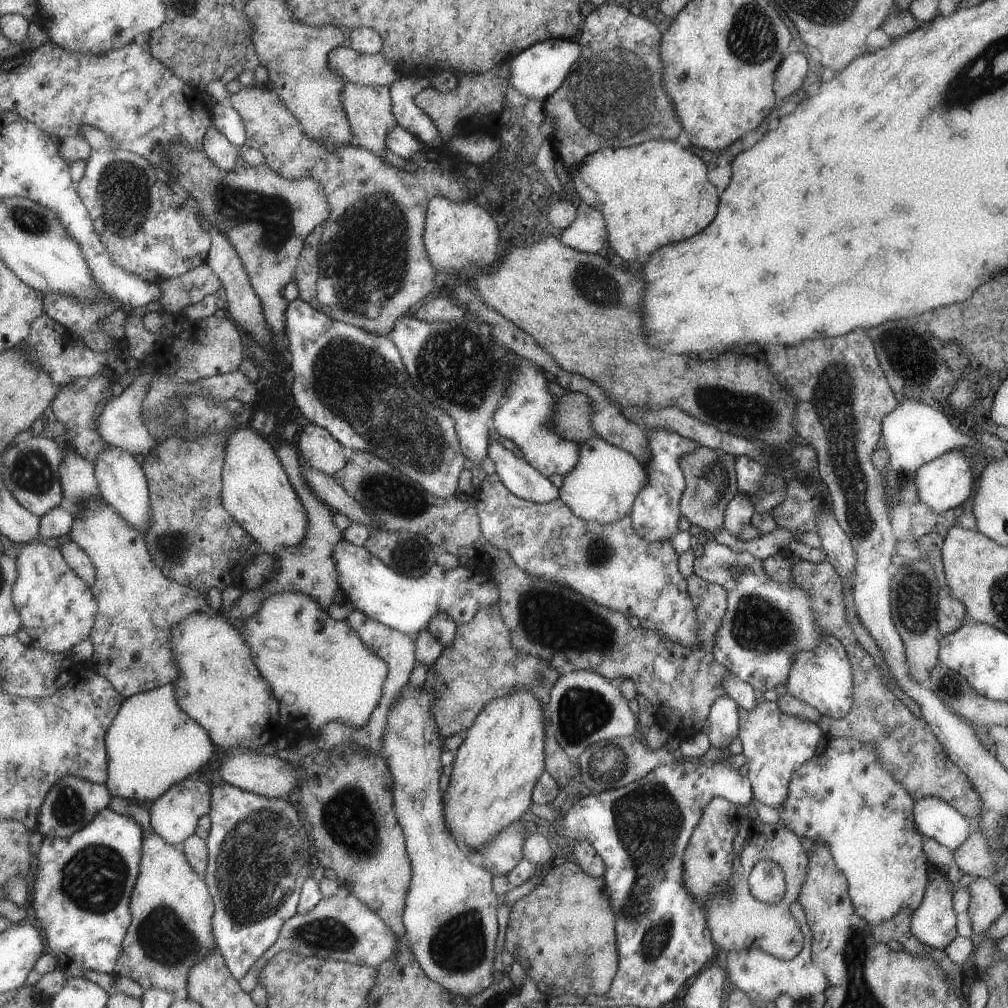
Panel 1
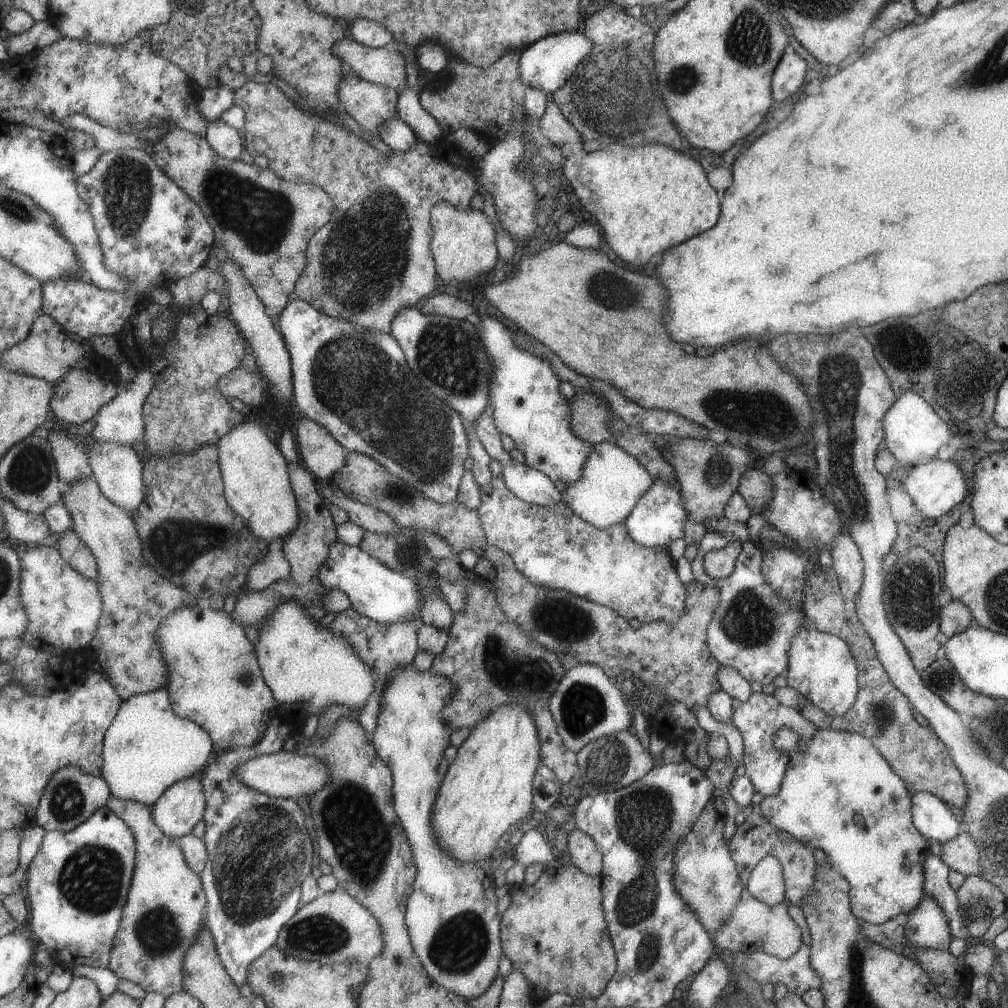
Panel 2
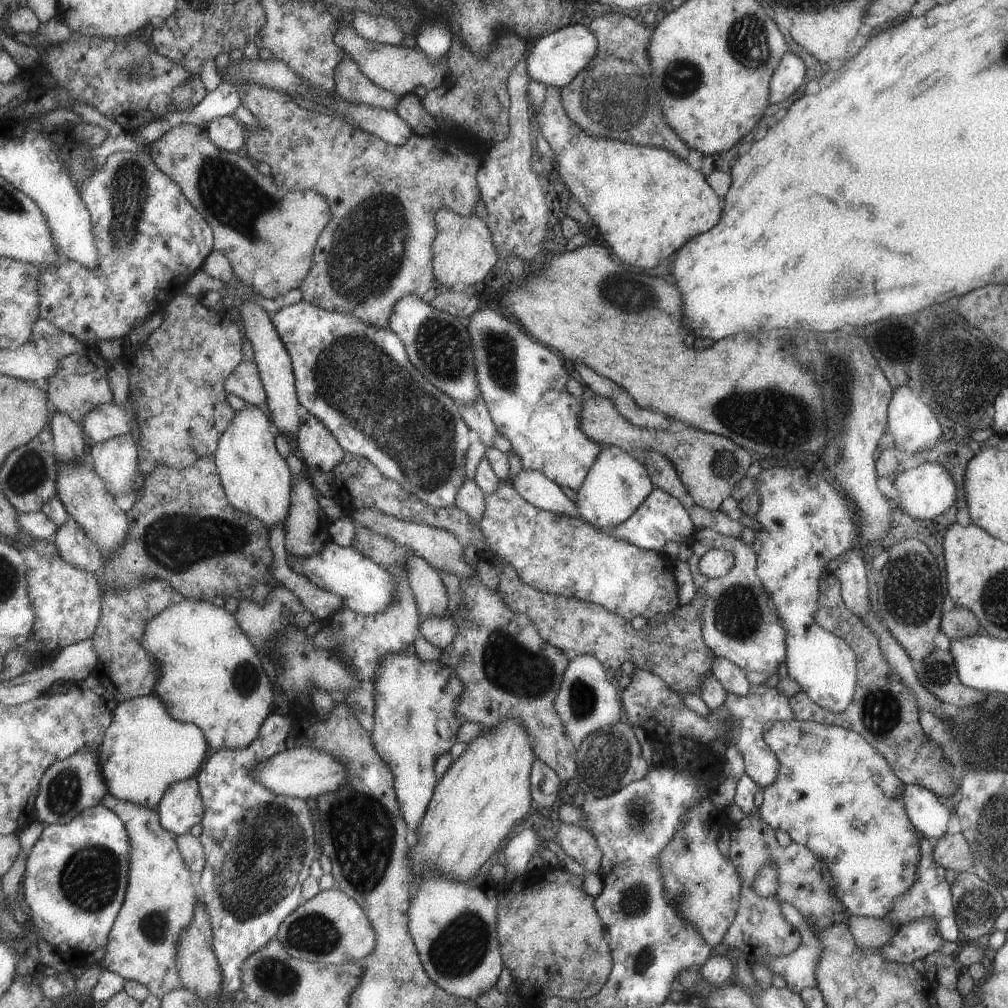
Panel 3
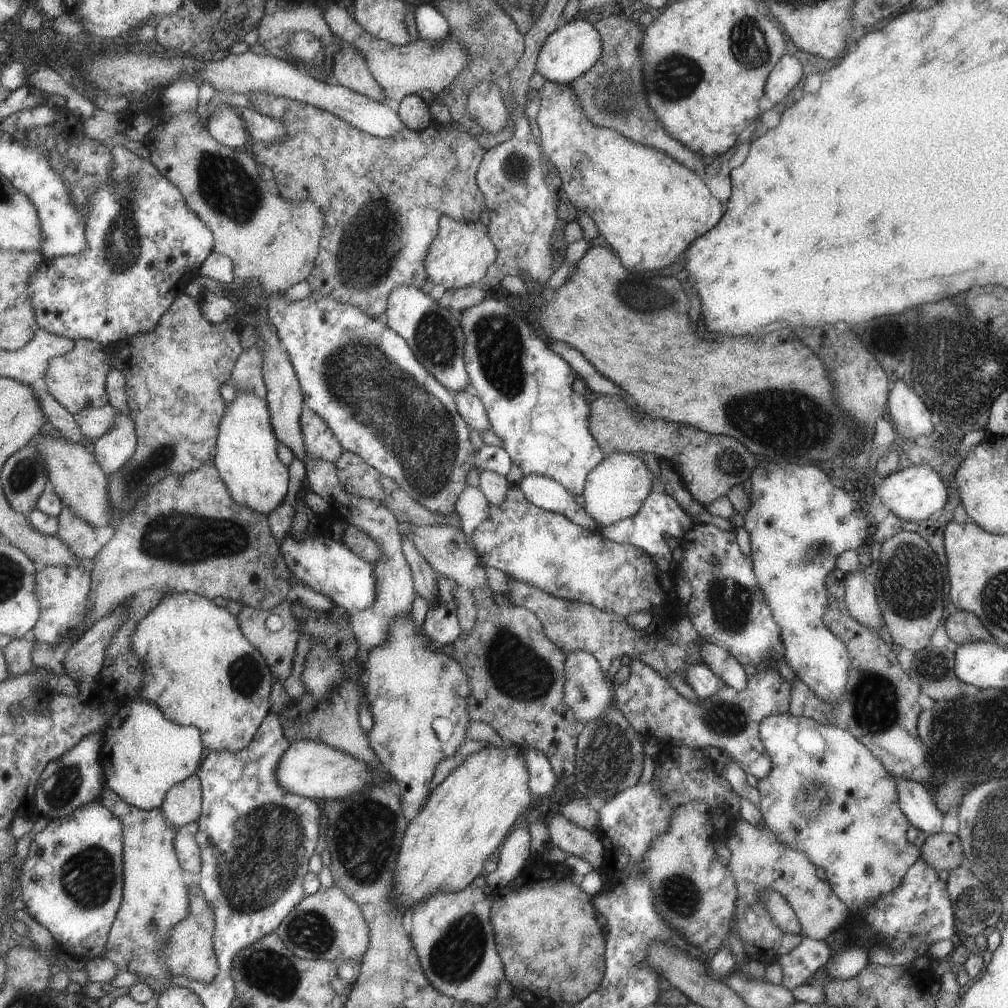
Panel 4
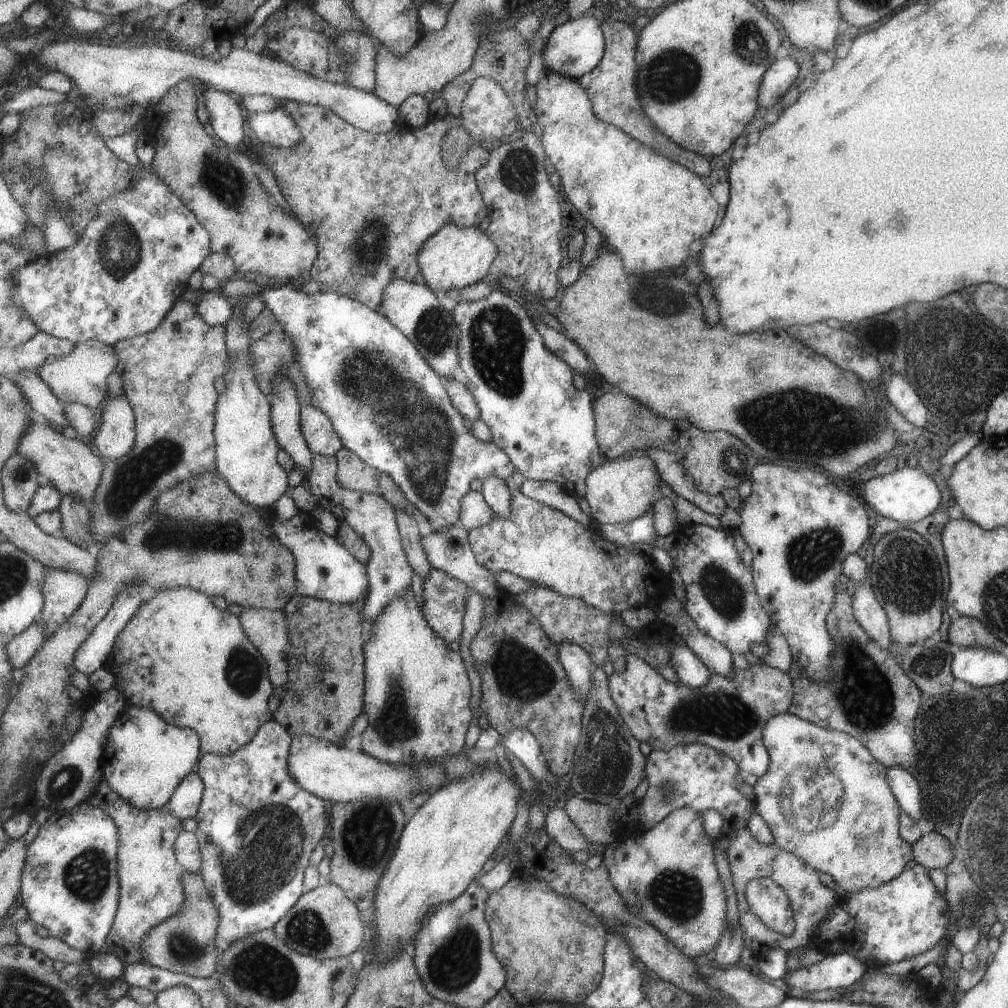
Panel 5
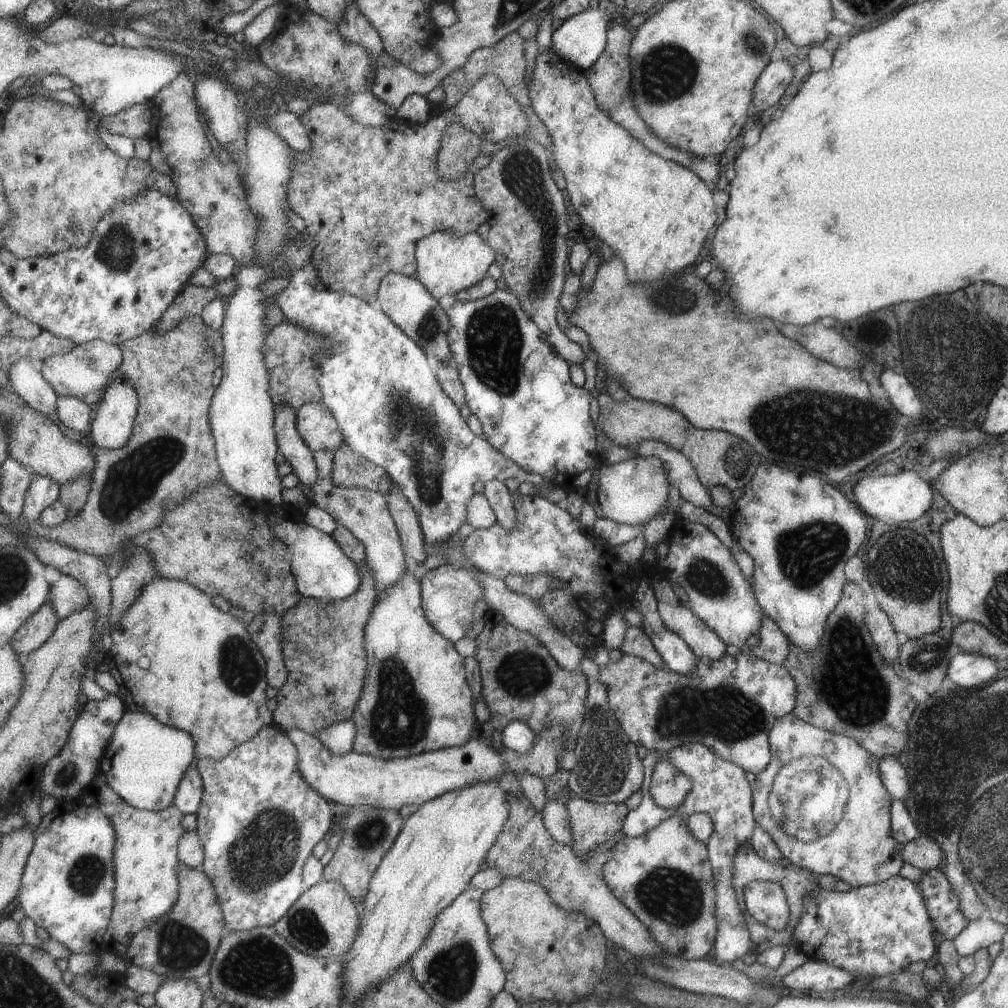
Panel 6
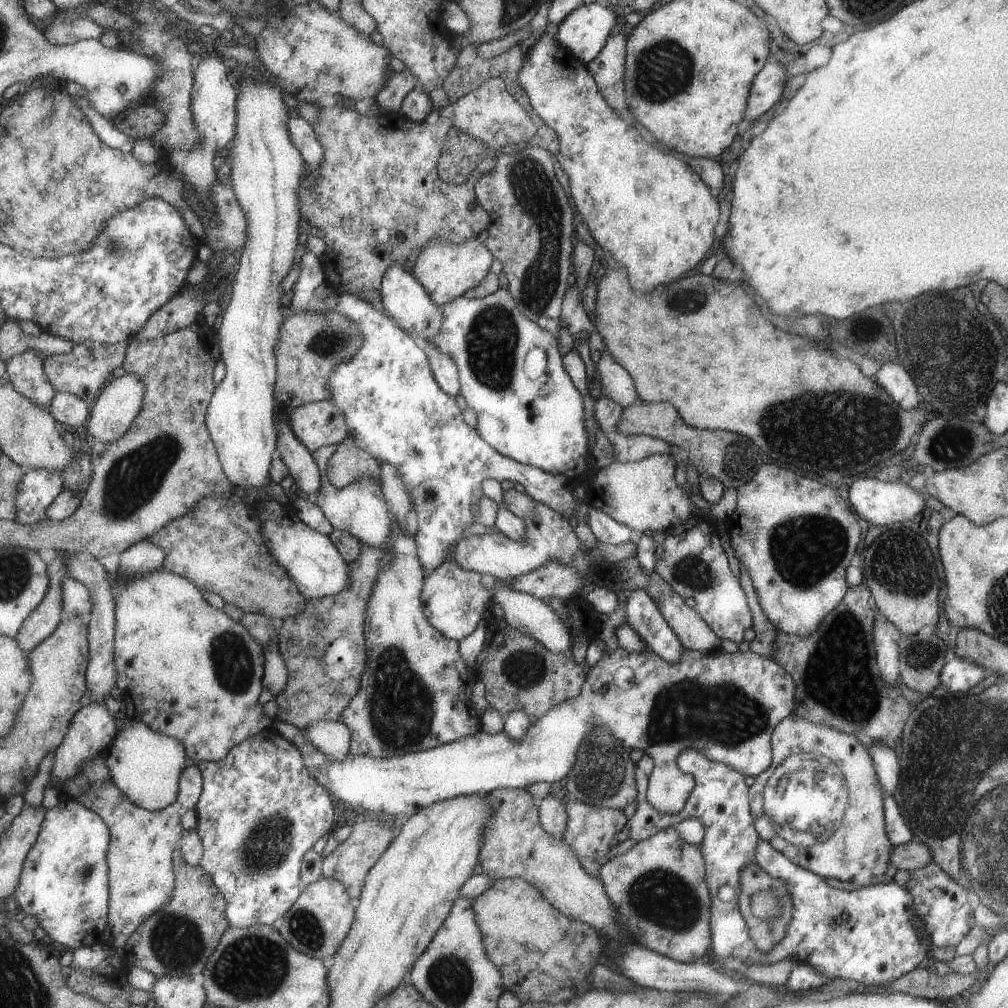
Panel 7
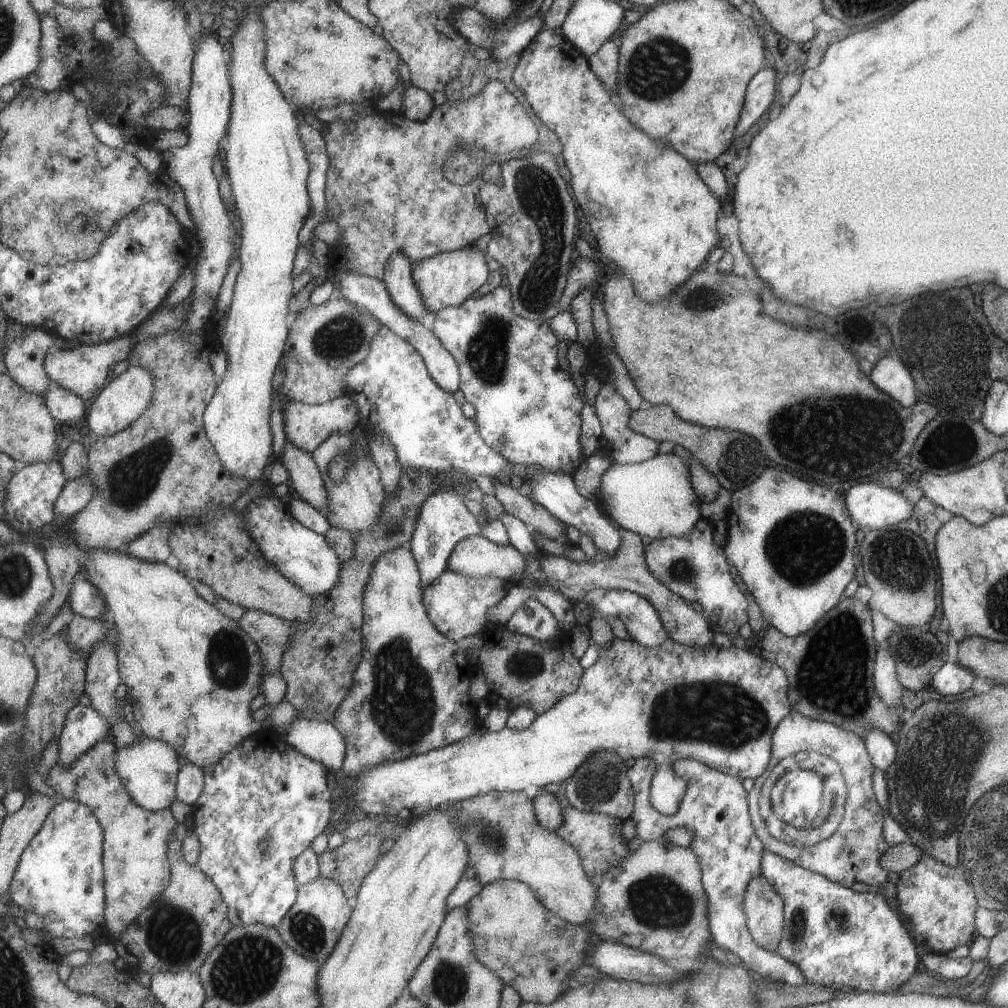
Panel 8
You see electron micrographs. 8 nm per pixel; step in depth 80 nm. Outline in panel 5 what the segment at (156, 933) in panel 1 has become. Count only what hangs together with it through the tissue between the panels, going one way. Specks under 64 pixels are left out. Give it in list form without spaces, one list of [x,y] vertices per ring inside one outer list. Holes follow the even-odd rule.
[[[102,781],[97,786],[95,793],[91,794],[91,798],[89,798],[87,803],[102,807],[118,823],[119,834],[121,834],[119,871],[122,897],[114,926],[102,952],[117,956],[125,966],[143,964],[145,963],[145,956],[141,956],[141,952],[144,952],[142,945],[147,935],[159,924],[163,924],[169,918],[173,918],[175,914],[181,914],[187,900],[182,880],[184,870],[178,862],[178,855],[175,850],[175,842],[178,841],[179,834],[184,832],[183,824],[181,824],[179,818],[175,818],[175,815],[171,814],[169,805],[156,810],[140,810],[127,803],[121,795],[111,789],[111,786],[106,781]]]

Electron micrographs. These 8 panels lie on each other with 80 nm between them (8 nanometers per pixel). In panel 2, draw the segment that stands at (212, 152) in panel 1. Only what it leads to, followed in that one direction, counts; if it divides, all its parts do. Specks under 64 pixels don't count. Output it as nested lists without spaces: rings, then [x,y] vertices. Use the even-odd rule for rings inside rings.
[[[223,120],[211,121],[207,130],[207,142],[209,146],[223,158],[227,160],[237,160],[241,158],[243,149],[246,149],[245,140],[229,124]]]

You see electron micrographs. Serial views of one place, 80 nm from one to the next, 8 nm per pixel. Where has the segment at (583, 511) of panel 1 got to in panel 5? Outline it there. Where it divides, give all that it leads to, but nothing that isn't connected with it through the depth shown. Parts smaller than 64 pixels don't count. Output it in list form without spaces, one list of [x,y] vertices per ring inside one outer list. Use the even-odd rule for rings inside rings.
[[[619,456],[616,459],[607,459],[607,462],[603,462],[602,465],[597,466],[587,474],[585,480],[586,494],[583,498],[591,509],[590,516],[601,525],[630,522],[646,513],[660,497],[658,493],[660,479],[658,469],[649,457],[636,456],[626,460]]]

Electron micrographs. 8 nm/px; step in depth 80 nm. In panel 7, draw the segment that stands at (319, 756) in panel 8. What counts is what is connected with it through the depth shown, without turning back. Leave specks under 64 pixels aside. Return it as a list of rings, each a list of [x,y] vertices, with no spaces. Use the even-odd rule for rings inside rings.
[[[341,720],[315,722],[315,726],[309,726],[302,732],[313,746],[327,754],[327,758],[341,762],[348,754],[351,730]]]

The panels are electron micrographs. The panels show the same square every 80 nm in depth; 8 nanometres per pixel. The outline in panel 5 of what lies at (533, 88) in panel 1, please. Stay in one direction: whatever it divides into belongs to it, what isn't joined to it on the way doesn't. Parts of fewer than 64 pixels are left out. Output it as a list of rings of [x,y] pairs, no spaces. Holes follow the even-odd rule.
[[[581,15],[577,19],[568,19],[554,28],[540,52],[544,70],[565,78],[579,79],[602,61],[603,48],[606,48],[603,36],[599,20],[593,17]]]

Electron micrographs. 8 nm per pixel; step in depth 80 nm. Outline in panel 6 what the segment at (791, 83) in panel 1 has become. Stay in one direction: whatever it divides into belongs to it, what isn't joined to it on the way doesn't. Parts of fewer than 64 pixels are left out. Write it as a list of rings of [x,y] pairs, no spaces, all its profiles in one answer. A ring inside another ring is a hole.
[[[771,60],[766,68],[755,80],[754,96],[751,98],[752,114],[777,103],[793,77],[793,66],[789,60]]]

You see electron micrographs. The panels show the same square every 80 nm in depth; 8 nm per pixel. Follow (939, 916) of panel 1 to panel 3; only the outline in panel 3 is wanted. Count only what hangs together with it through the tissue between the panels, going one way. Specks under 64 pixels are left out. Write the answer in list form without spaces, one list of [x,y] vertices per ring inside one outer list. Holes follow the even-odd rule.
[[[927,914],[926,918],[899,927],[895,936],[878,950],[893,962],[918,965],[923,956],[937,951],[944,942],[934,918]]]

